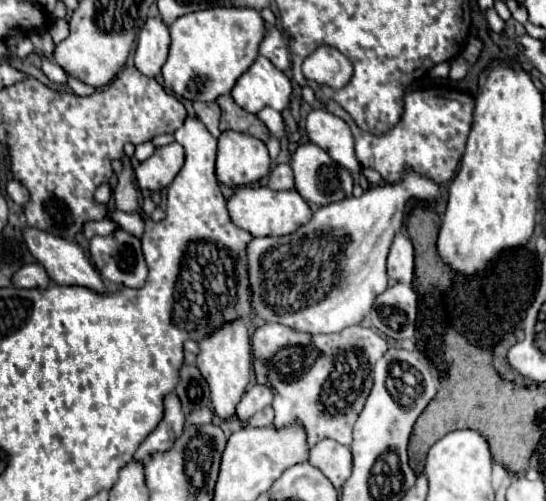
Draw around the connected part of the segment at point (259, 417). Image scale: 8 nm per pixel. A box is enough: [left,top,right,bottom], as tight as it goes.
[251,407,273,427]

